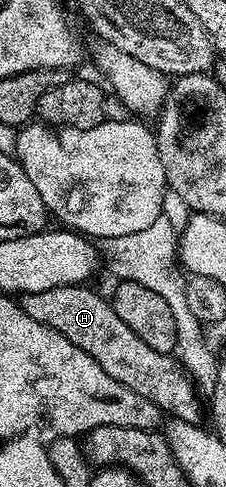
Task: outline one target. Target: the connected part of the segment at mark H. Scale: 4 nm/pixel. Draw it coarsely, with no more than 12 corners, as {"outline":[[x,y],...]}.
{"outline":[[87,284],[22,295],[26,314],[180,422],[201,398]]}

